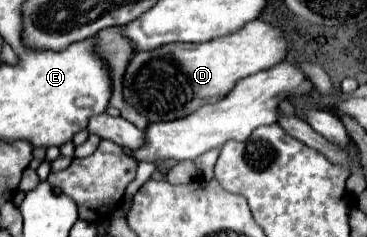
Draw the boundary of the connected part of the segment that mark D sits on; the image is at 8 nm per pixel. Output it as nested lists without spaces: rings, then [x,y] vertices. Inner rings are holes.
[[[251,20],[241,30],[201,44],[173,44],[135,54],[123,76],[123,98],[149,122],[177,120],[209,100],[223,98],[237,80],[279,64],[287,54],[283,32],[263,20]]]

